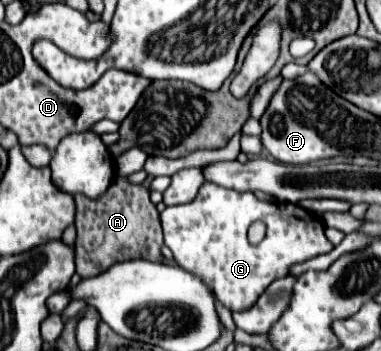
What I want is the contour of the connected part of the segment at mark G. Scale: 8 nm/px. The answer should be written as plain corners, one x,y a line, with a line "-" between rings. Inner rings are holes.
204,183
200,187
200,193
196,195
196,201
166,207
160,213
160,221
164,229
164,245
168,245
168,249
174,253
176,263
182,269
188,269
190,273
204,277
204,281
212,285
212,291
216,293
216,297
230,311
244,311
252,307
258,301
260,293
264,293
264,289
272,281
288,275
288,269
292,265
334,249
334,245
324,235
324,223
320,221
320,217
312,215
304,207
298,207
294,203
284,203
284,209
282,209
282,203
278,201
272,201
272,203
260,201
256,199
254,193
238,193
232,189
218,187
214,183
-
256,221
262,221
266,225
266,235
258,245
252,245
248,243
246,233
248,233
248,227

